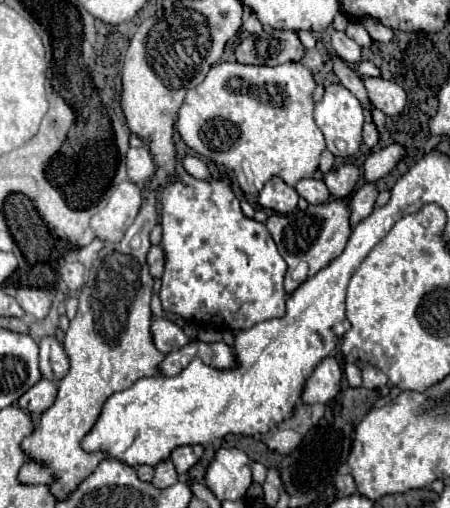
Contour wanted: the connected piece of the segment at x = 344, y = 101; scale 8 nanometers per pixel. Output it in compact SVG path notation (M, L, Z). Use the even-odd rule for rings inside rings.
M330 84L326 88L324 98L314 108L314 120L326 138L328 150L334 156L346 158L346 156L352 156L358 152L358 148L362 144L362 124L364 124L362 106L360 106L358 98L350 90L346 90L342 84Z

